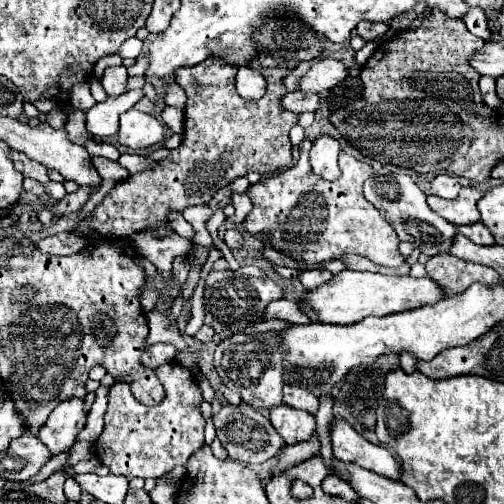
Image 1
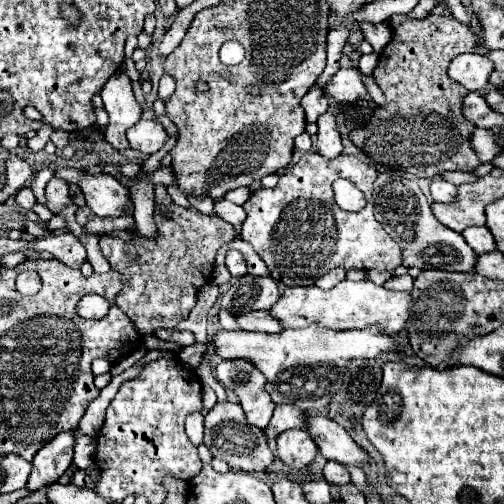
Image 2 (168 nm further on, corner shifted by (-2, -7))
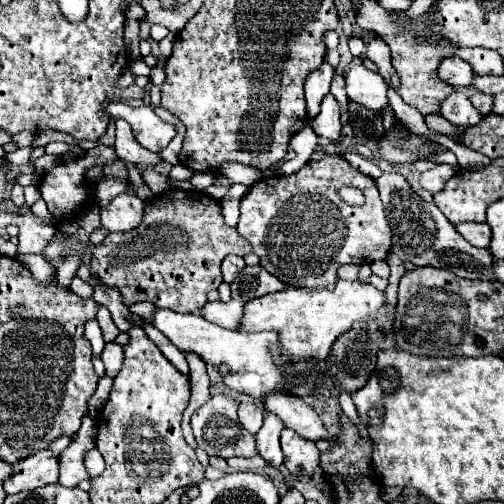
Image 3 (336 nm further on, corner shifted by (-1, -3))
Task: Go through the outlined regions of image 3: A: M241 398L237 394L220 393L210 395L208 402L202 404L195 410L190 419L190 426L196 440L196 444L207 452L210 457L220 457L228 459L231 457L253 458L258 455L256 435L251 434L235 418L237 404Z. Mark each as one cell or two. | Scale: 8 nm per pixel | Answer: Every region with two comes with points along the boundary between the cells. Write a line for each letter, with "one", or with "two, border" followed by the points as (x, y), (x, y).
A: one

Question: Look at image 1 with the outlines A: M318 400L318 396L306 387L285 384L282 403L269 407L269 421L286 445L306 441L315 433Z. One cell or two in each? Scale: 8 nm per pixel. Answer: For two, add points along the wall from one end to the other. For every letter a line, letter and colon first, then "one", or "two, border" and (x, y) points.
A: two, border (282, 403), (291, 407), (302, 408), (314, 415)

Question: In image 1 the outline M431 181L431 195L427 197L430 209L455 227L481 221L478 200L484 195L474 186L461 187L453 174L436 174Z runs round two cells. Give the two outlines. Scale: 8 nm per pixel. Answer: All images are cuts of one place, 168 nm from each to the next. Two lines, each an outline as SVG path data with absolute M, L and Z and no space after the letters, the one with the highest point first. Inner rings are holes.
M442 173L436 174L436 177L431 181L431 194L444 199L455 199L458 197L462 187L458 183L457 177L453 174Z
M467 186L462 187L455 199L444 199L431 194L427 196L427 203L434 213L458 228L481 221L477 204L483 195L484 193L474 186Z

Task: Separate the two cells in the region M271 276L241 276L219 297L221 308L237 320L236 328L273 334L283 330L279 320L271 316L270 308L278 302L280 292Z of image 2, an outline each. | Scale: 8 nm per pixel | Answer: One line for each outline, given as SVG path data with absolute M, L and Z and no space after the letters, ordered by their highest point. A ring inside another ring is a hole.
M246 274L238 278L229 290L219 297L218 303L234 317L243 312L270 311L281 296L278 285L271 276Z
M256 310L243 312L235 317L237 320L236 328L245 331L264 332L273 334L283 330L279 320L271 316L271 312L265 310Z

